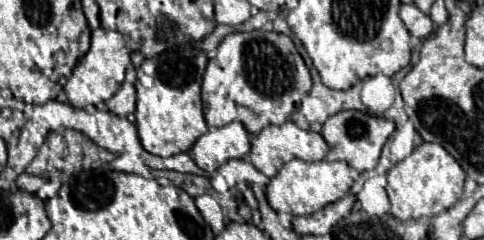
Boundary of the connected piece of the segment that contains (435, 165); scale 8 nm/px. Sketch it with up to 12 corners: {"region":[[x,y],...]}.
{"region":[[422,142],[388,170],[392,216],[418,220],[454,206],[466,172]]}

